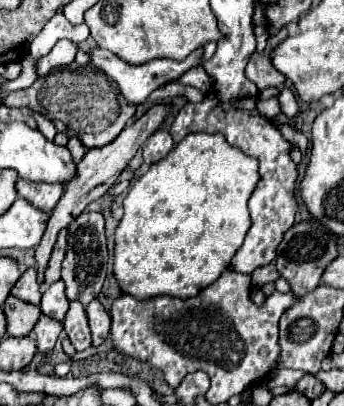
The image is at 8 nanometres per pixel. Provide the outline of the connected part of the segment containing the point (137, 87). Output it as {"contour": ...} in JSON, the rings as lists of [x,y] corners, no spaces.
{"contour":[[[92,48],[92,50],[88,50],[88,56],[90,56],[90,64],[92,64],[94,68],[106,72],[106,76],[110,76],[110,78],[116,82],[118,90],[122,92],[122,96],[124,96],[124,100],[126,100],[128,104],[142,104],[142,102],[150,96],[152,90],[156,90],[156,88],[160,88],[160,86],[164,86],[164,84],[176,80],[176,78],[178,78],[180,74],[184,74],[186,70],[198,66],[198,60],[200,60],[198,56],[202,56],[202,48],[198,48],[198,52],[192,52],[192,54],[190,54],[186,60],[182,60],[182,62],[158,58],[158,60],[146,62],[146,64],[142,64],[142,66],[126,64],[124,60],[120,60],[118,56],[114,56],[112,52],[102,50],[102,48]]]}

